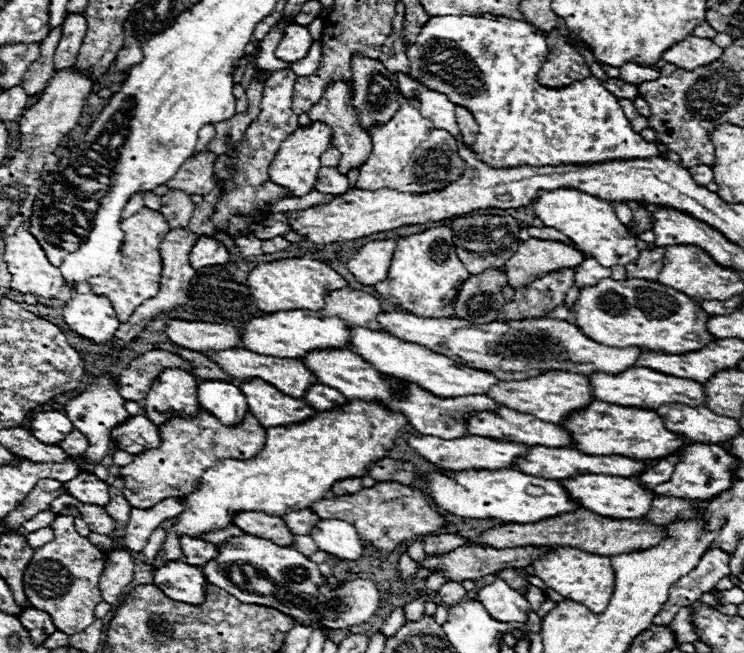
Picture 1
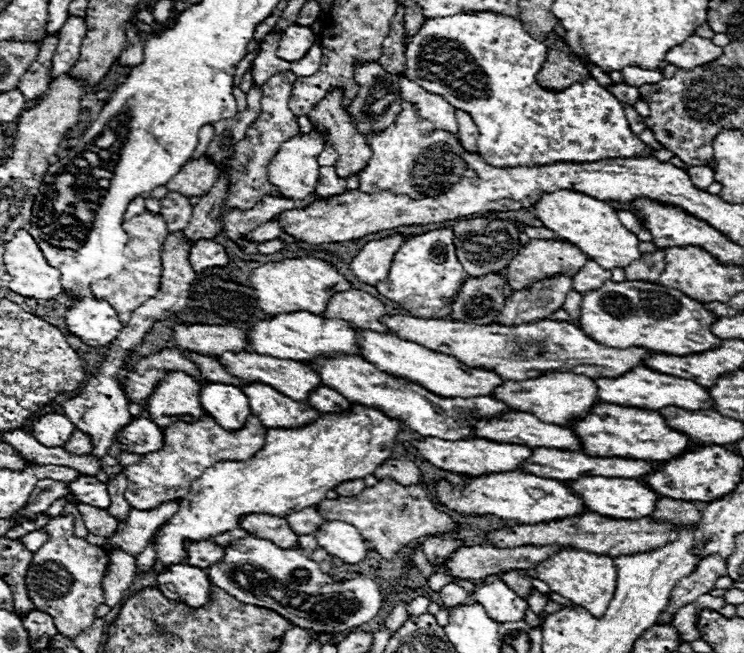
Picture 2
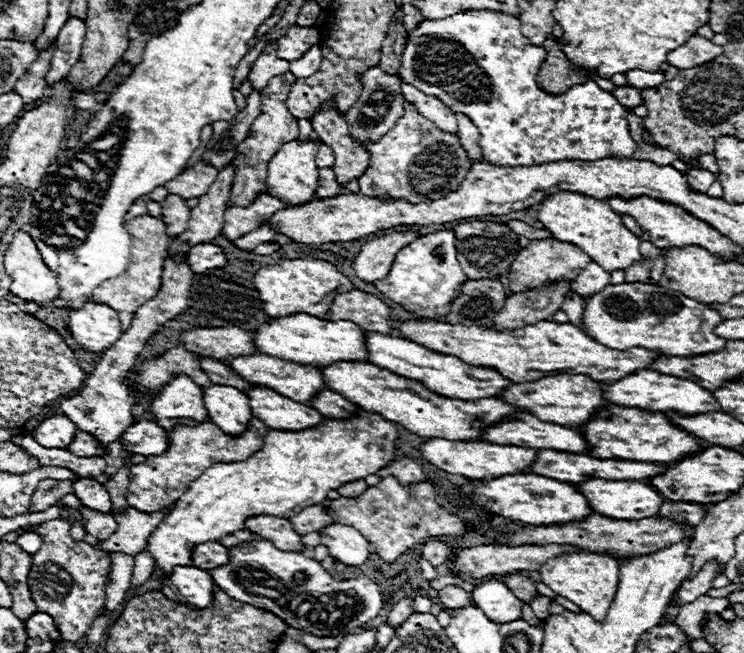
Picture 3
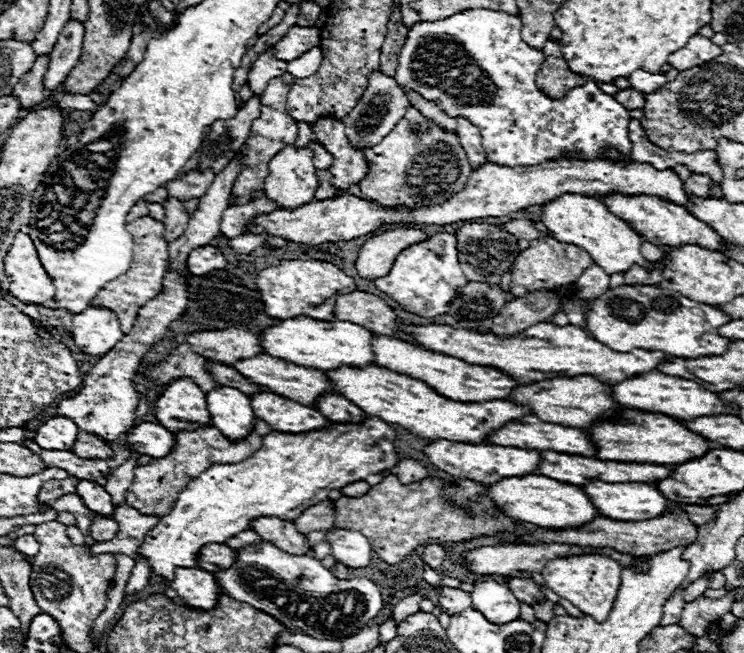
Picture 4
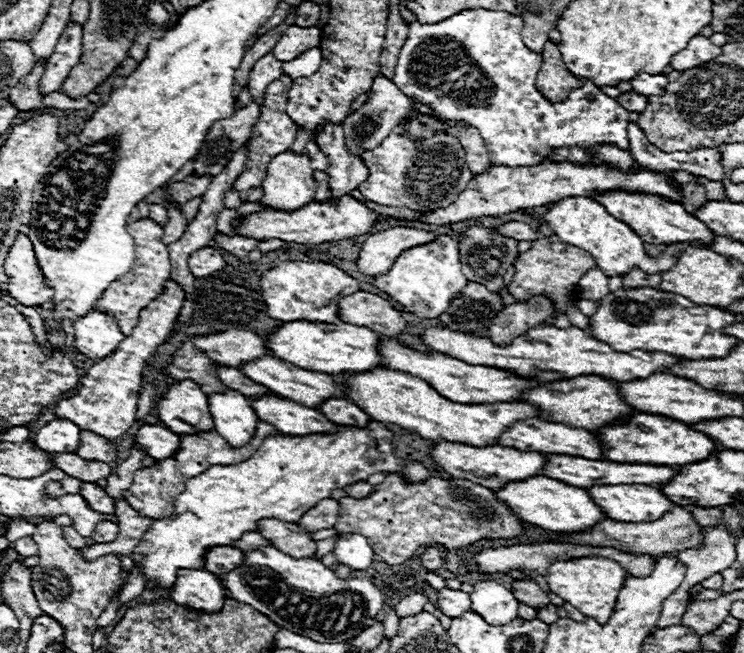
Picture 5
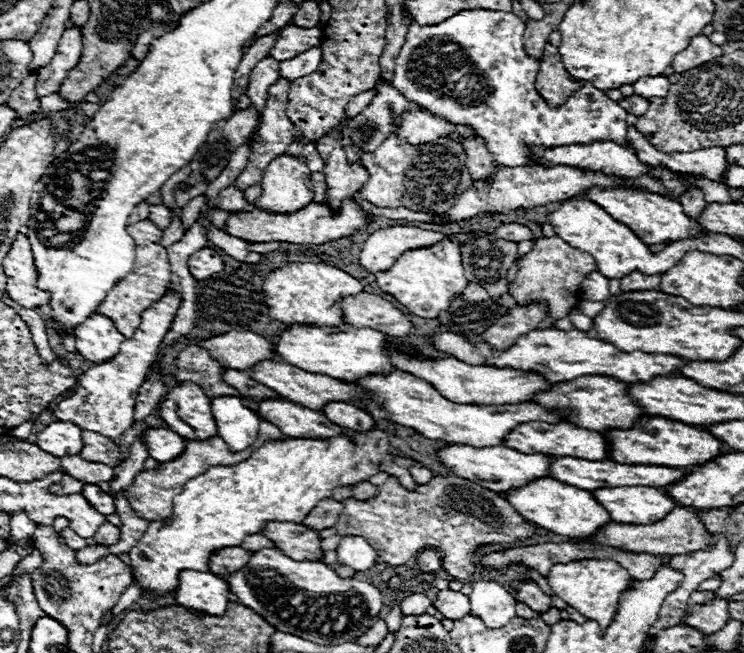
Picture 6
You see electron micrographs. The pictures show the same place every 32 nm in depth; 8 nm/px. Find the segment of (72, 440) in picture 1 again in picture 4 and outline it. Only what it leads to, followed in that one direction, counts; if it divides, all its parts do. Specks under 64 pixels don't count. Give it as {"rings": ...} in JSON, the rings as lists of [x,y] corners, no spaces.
{"rings":[[[80,432],[76,438],[76,444],[72,446],[72,452],[80,458],[112,458],[112,448],[106,442],[100,442],[100,438],[96,438],[94,434],[88,432]]]}

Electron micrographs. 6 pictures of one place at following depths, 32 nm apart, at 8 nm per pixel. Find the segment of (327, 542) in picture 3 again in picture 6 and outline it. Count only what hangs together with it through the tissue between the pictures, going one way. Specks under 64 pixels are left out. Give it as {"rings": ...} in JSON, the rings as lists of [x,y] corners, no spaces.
{"rings":[[[344,536],[336,548],[338,562],[356,572],[364,572],[376,562],[376,550],[362,536]]]}

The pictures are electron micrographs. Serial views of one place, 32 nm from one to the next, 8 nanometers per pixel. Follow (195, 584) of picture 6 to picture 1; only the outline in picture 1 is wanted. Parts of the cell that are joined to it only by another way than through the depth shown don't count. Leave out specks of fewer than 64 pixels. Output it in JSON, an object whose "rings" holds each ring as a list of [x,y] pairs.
{"rings":[[[164,562],[160,568],[152,568],[154,584],[162,588],[168,598],[178,602],[200,602],[204,598],[204,574],[186,562]]]}

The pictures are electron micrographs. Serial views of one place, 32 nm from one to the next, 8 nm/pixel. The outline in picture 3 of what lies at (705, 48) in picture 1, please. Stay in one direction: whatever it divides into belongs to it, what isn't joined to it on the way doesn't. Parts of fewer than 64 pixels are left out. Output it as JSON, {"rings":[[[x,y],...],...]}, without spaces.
{"rings":[[[694,34],[692,38],[688,38],[688,42],[684,46],[672,50],[668,54],[666,62],[684,70],[684,68],[694,68],[694,66],[706,64],[720,54],[722,54],[722,46],[716,46],[708,38],[702,38],[702,36]]]}

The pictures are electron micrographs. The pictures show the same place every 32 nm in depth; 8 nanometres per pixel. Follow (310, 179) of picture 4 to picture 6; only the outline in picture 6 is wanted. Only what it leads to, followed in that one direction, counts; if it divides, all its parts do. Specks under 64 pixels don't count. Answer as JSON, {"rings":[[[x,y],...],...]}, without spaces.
{"rings":[[[280,154],[264,170],[262,196],[256,206],[266,212],[294,212],[314,200],[310,168],[298,156]]]}

